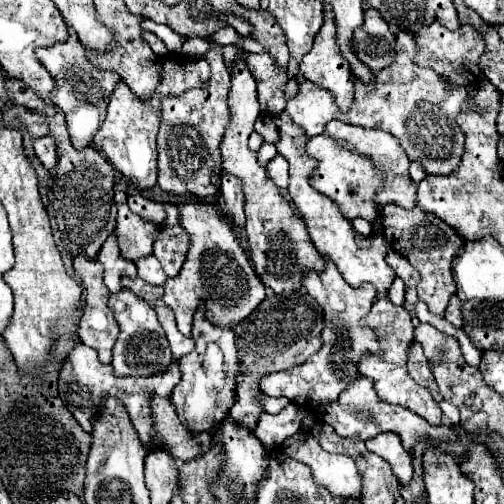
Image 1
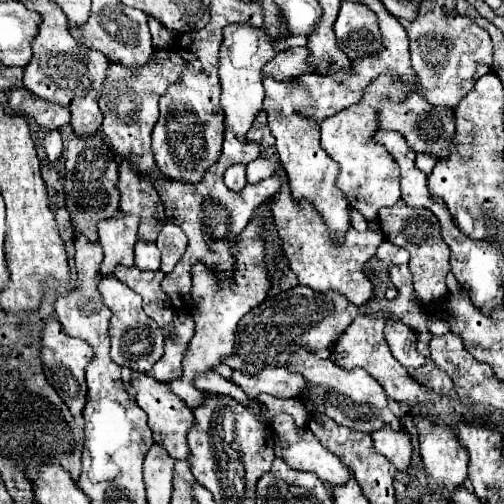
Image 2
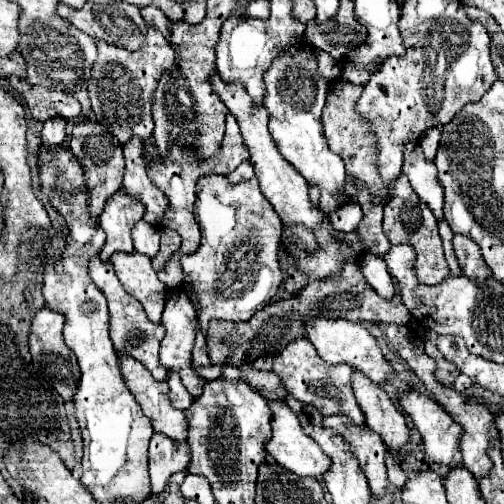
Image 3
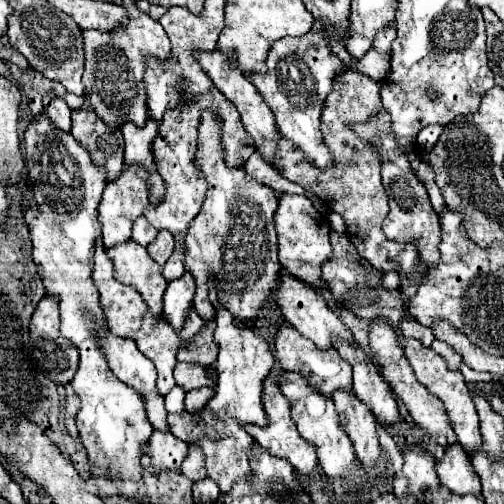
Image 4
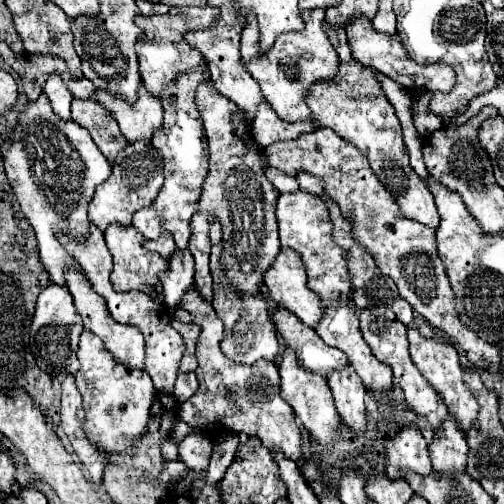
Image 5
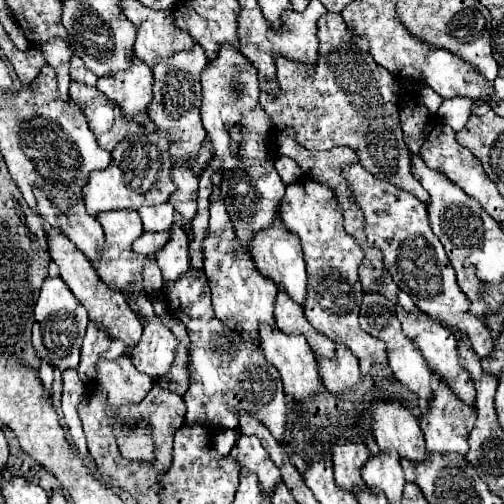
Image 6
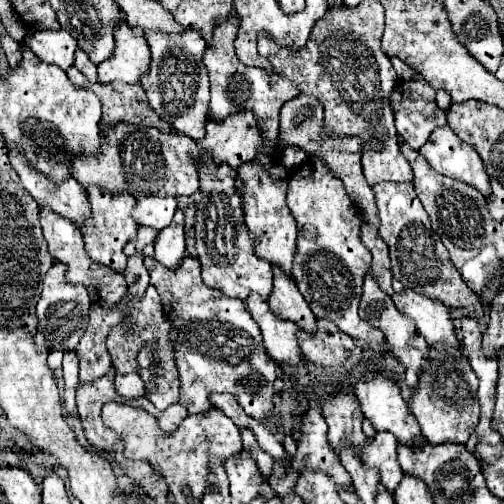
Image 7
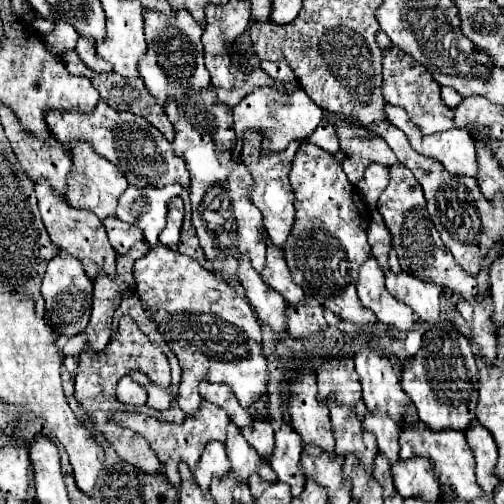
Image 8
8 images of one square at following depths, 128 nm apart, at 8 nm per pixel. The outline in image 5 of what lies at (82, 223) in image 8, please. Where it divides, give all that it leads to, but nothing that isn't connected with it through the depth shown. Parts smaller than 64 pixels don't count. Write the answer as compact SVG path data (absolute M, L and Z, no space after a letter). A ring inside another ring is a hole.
M66 272L66 288L70 290L70 294L74 298L74 306L76 306L78 314L82 316L84 326L90 332L94 332L104 342L104 348L112 354L112 358L118 364L124 364L128 368L144 370L144 358L146 358L146 354L144 354L144 338L140 336L140 330L138 328L128 328L124 324L116 324L110 318L110 312L106 308L104 298L100 298L96 292L92 292L92 286L88 284L88 278L84 276L84 272Z

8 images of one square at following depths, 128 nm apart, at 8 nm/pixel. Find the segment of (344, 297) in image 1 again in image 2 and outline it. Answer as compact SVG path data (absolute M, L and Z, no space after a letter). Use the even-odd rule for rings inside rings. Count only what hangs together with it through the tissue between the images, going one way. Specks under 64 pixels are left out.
M286 176L284 192L280 192L280 196L274 196L272 214L278 226L278 234L282 238L284 256L288 258L290 268L298 276L298 282L302 286L308 286L314 292L338 292L346 296L346 300L356 308L364 306L368 300L372 300L372 296L376 296L372 280L364 274L364 264L376 254L378 246L384 242L380 230L370 228L366 232L356 232L354 228L350 228L348 236L344 236L344 248L336 252L336 248L332 248L332 240L328 240L328 230L324 228L320 216L316 216L316 212L308 212L308 208L296 208L296 204L292 204ZM268 366L262 372L250 374L232 374L232 382L240 386L250 398L266 392L274 398L300 398L304 390L308 390L308 380L300 372L290 372L288 368Z

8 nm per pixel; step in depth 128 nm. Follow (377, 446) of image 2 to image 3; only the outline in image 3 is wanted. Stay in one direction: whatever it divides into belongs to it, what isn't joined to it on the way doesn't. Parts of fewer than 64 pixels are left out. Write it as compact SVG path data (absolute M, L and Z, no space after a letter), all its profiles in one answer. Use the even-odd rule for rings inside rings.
M354 372L354 396L366 416L366 426L380 434L390 452L398 452L408 442L410 430L388 394L360 372Z

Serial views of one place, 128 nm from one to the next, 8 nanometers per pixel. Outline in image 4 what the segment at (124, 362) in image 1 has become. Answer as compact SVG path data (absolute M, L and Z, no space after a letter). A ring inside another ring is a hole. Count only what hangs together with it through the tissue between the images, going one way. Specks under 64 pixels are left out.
M102 240L96 242L96 252L94 252L94 272L92 272L92 282L96 284L98 292L100 292L100 302L106 310L106 318L108 318L108 330L114 336L122 336L122 338L130 338L136 342L138 350L150 358L158 370L158 382L156 388L162 396L166 396L174 382L172 370L176 366L176 354L180 348L180 336L176 332L172 332L172 326L162 318L162 316L152 316L144 304L144 300L140 298L140 294L134 288L128 288L120 282L114 280L112 276L112 260L106 256L106 250L102 248Z

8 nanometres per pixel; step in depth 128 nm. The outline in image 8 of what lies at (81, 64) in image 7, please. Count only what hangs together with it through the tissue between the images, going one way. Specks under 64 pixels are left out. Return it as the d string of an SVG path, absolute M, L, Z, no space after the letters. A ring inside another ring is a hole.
M78 38L76 54L78 54L80 60L82 60L88 68L92 68L94 72L108 72L108 70L110 70L110 64L108 64L108 62L102 62L102 60L96 56L96 48L94 48L92 40L88 40L88 38Z

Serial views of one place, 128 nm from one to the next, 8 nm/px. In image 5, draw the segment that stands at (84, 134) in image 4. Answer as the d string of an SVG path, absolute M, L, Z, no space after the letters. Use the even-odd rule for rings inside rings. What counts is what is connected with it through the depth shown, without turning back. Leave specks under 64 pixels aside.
M92 98L72 100L72 120L90 132L108 162L116 162L118 152L128 144L110 112Z

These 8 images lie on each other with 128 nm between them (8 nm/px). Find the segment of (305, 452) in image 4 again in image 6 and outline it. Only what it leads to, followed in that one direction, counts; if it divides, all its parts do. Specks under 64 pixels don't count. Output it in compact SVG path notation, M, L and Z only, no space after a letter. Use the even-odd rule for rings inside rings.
M190 268L188 276L182 276L172 288L168 288L168 312L184 320L190 334L190 388L184 394L186 402L186 424L201 424L214 433L222 428L240 426L240 412L258 418L272 436L282 444L286 432L286 396L282 390L282 380L264 360L260 348L244 344L236 330L230 330L212 312L210 286L200 270Z

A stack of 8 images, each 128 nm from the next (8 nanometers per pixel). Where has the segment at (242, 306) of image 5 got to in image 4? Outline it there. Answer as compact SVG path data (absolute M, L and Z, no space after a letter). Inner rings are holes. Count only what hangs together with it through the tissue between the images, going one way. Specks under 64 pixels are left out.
M214 292L210 294L210 300L214 302L216 308L214 340L220 344L220 354L216 360L216 372L218 372L216 394L198 414L188 414L188 412L168 414L168 424L170 432L176 438L202 448L208 478L212 478L220 486L220 494L228 494L228 490L232 490L232 484L236 480L252 480L248 452L252 450L254 438L244 430L244 426L246 424L268 426L268 416L264 412L260 396L262 396L262 380L270 372L274 356L270 344L262 338L254 322L232 318L232 314L226 308L220 308L220 304L216 304Z

